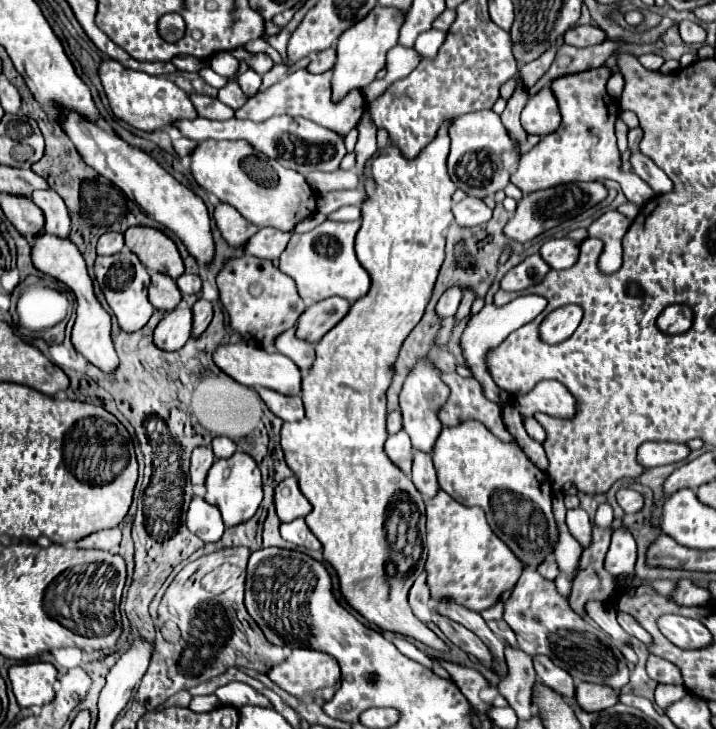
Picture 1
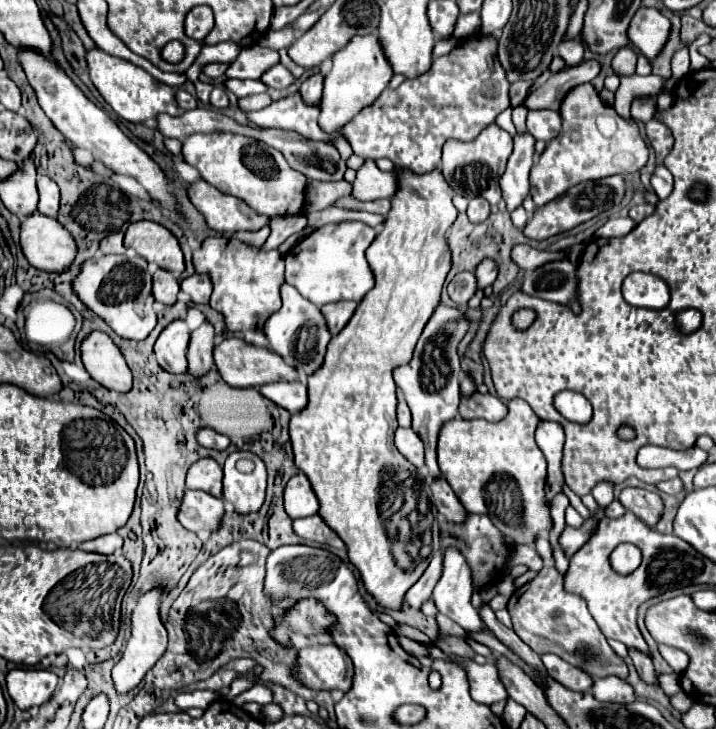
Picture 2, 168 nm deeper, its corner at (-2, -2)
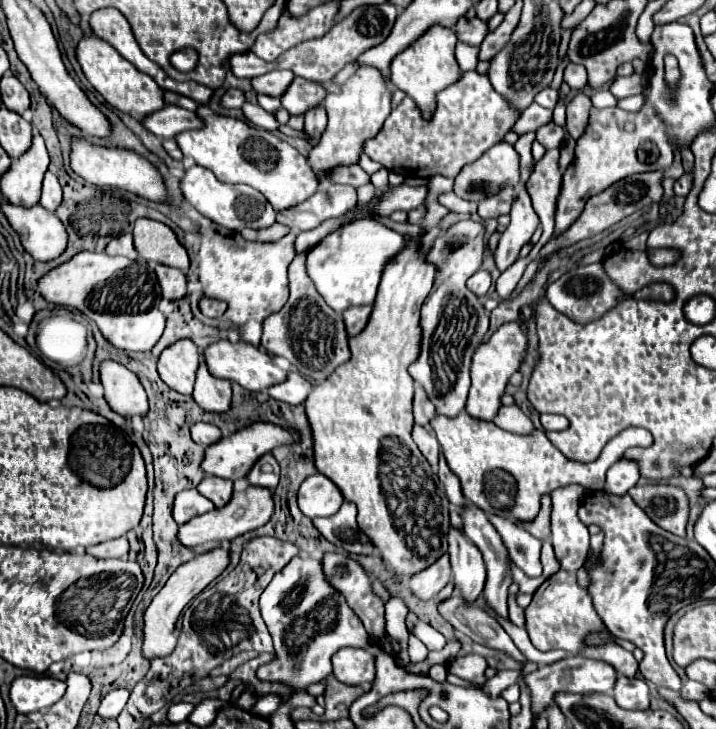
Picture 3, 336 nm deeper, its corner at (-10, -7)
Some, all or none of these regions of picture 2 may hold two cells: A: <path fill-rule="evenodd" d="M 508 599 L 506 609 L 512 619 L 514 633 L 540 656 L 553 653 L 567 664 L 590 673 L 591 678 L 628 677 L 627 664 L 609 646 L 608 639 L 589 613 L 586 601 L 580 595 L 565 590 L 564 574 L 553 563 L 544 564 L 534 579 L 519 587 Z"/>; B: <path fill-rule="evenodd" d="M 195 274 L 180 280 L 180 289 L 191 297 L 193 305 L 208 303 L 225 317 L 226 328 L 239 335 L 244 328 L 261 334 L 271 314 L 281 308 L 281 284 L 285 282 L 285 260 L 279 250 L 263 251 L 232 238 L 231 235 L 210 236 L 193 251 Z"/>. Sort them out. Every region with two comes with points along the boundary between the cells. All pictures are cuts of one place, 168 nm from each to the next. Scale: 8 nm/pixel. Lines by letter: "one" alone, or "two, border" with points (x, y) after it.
A: one
B: two, border (195, 274), (204, 273), (212, 284), (209, 303)

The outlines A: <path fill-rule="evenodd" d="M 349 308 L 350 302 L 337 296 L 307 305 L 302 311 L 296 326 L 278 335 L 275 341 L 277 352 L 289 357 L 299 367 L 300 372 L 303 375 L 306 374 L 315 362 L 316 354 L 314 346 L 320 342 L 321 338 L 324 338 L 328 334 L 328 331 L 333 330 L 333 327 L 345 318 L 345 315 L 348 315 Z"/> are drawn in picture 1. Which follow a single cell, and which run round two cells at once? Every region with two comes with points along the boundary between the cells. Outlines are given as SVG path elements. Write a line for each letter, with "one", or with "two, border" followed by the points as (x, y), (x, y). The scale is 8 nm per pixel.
A: two, border (296, 326), (294, 333), (299, 338), (314, 345)

